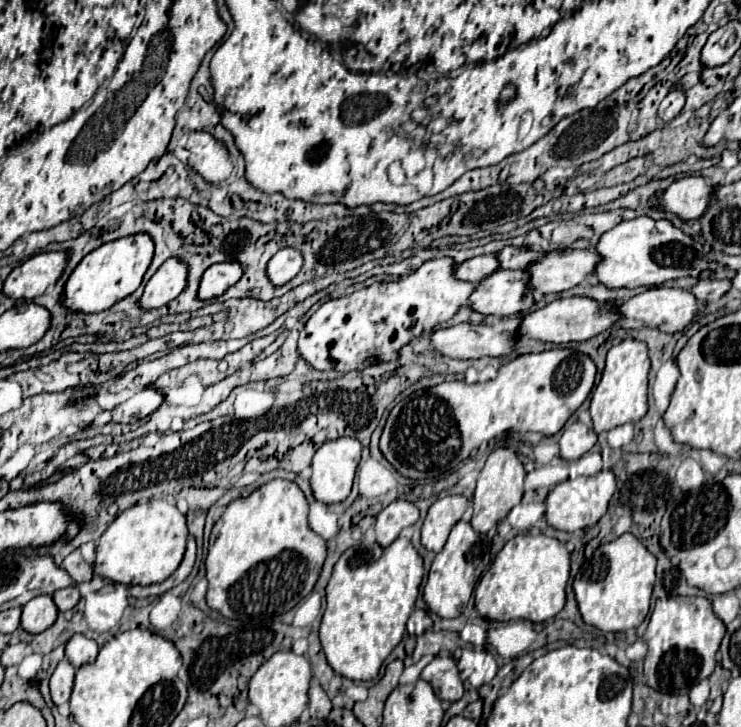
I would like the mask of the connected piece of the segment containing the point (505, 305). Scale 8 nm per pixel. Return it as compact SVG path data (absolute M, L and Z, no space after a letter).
M498 270L478 282L470 296L470 306L480 314L518 314L534 304L528 270Z

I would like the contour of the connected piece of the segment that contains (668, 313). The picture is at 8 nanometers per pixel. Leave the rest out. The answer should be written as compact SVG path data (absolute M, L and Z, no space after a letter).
M650 288L628 302L620 304L618 312L626 318L642 320L650 328L660 328L662 332L676 334L682 332L692 320L702 312L698 298L680 288Z

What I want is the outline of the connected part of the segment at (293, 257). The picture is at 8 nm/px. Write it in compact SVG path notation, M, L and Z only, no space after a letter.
M282 248L266 264L266 276L270 284L284 286L300 272L300 268L302 268L302 254L294 248Z

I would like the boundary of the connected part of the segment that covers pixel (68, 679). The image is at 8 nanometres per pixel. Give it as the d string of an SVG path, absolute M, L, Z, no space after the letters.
M62 660L56 666L56 670L50 678L50 694L52 694L52 702L56 706L66 704L70 700L72 686L74 686L74 674L76 674L76 668L68 660Z

